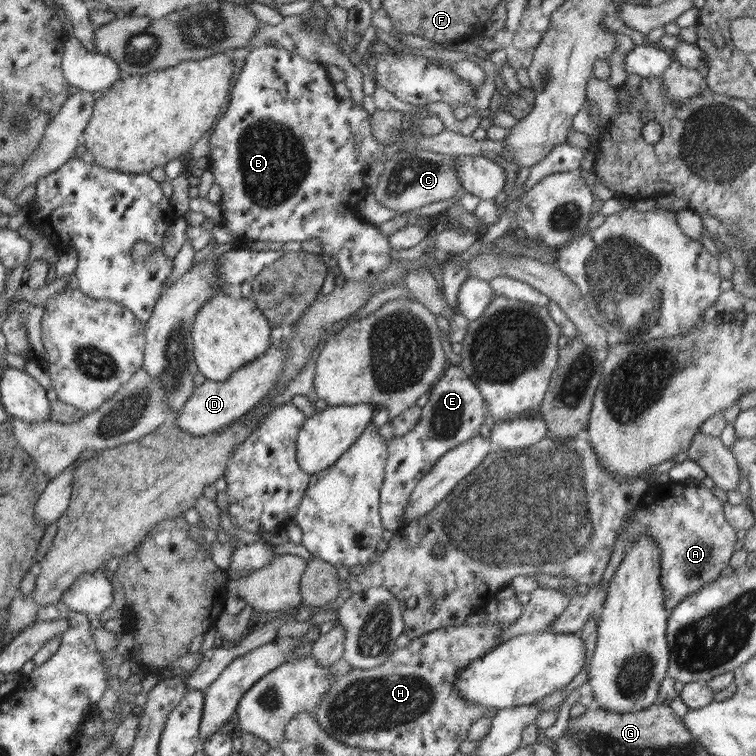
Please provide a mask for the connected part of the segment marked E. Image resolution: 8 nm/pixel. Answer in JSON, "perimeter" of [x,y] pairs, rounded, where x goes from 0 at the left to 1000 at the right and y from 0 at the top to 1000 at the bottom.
{"perimeter":[[[593,483],[586,497],[570,512],[567,529],[557,540],[549,565],[532,577],[521,575],[512,582],[512,610],[504,652],[501,677],[505,697],[512,709],[529,697],[537,665],[553,636],[567,624],[583,603],[606,587],[635,575],[644,538],[634,513],[619,500],[608,483]]]}

